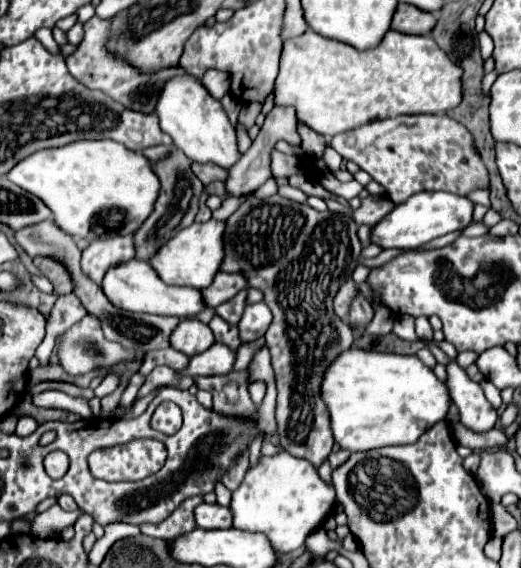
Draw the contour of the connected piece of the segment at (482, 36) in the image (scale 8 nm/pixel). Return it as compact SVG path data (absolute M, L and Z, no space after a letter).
M482 31L482 33L478 33L478 39L480 39L480 49L482 49L482 57L484 59L488 59L490 55L492 55L492 49L494 49L494 41L492 41L492 37L486 33L486 31Z

